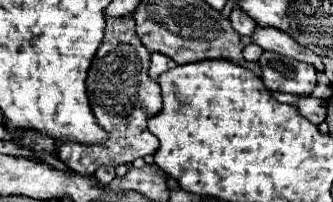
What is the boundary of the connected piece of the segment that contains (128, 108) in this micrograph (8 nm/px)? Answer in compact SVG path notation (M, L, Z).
M105 17L105 21L105 39L89 69L87 93L99 125L109 133L109 141L103 145L57 141L59 159L79 175L93 175L101 165L119 167L133 163L137 157L153 155L159 147L157 137L147 129L147 119L161 109L159 83L149 77L151 53L139 41L133 17Z

